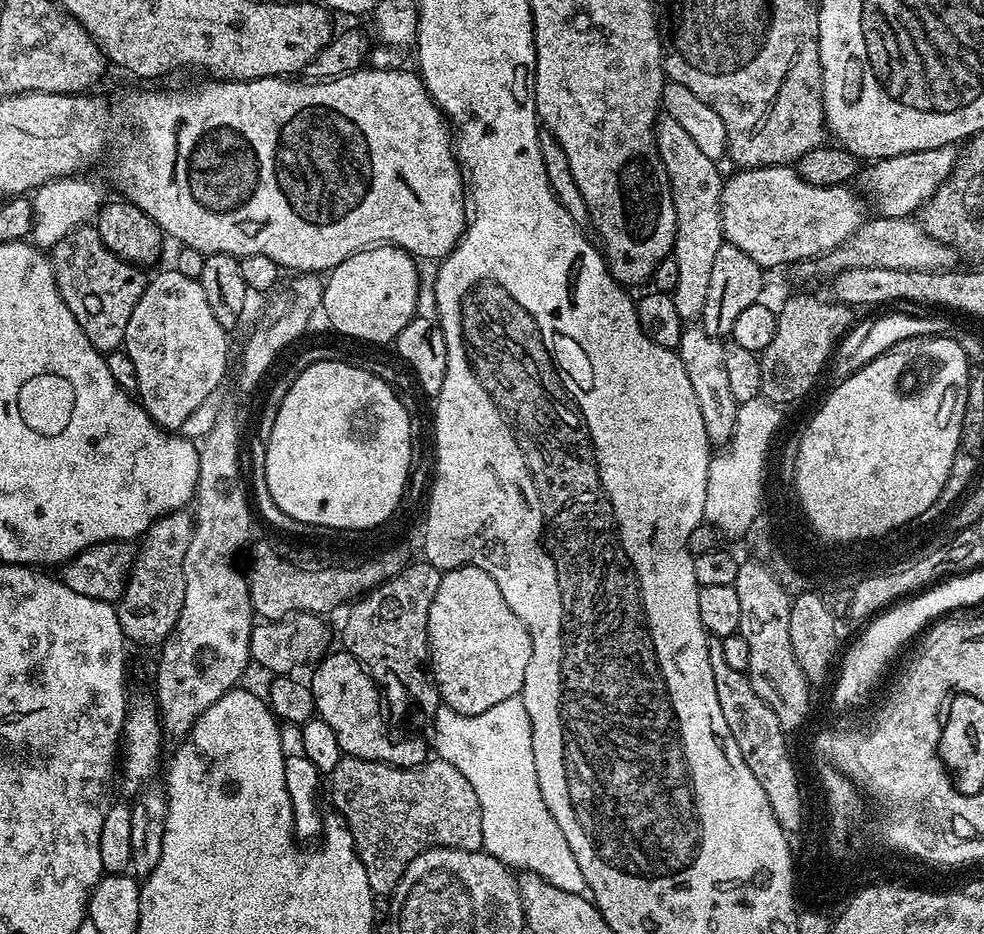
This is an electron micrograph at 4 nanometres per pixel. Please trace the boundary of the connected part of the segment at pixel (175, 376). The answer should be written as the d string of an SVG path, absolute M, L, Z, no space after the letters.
M168 270L158 273L153 280L151 277L145 283L142 298L138 298L138 306L134 306L130 322L126 322L122 347L130 354L130 362L134 362L134 374L140 392L138 402L148 411L154 423L169 430L178 430L186 418L198 410L198 406L213 399L212 391L228 370L228 336L229 329L219 325L210 306L206 306L206 294L199 280Z

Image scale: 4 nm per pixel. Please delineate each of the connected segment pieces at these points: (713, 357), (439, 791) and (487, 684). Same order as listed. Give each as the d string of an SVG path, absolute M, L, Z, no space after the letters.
M703 326L685 327L678 355L686 366L686 378L694 388L694 398L698 400L698 410L702 412L702 422L708 431L709 441L716 442L729 434L736 424L737 403L730 394L730 382L726 379L725 341L706 334Z
M344 754L330 773L330 780L332 804L336 807L333 809L348 825L356 853L366 870L370 890L377 897L387 897L394 891L404 867L425 848L457 848L463 852L483 849L482 810L478 806L478 794L474 794L474 786L470 786L470 782L462 778L462 773L450 766L450 762L429 758L422 764L397 766Z
M461 564L458 568L449 568L441 575L438 590L434 590L434 598L428 611L428 664L430 680L440 691L440 696L447 707L458 714L473 716L482 714L482 710L490 710L490 706L498 706L505 698L519 696L526 682L526 666L530 666L532 643L526 626L510 610L506 598L502 598L502 590L498 590L498 582L473 564Z

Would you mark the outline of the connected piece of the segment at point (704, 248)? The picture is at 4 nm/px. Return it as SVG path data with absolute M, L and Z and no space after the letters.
M666 114L656 122L656 149L672 188L672 201L676 215L676 247L678 262L678 286L670 293L674 307L685 322L699 321L706 306L706 290L710 290L710 273L714 270L714 257L726 243L722 230L720 195L724 180L716 167L717 161L706 158L690 134Z

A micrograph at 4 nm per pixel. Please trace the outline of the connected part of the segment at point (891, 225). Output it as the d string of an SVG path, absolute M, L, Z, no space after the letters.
M875 218L869 219L860 231L840 245L833 252L819 257L818 264L827 274L845 272L848 268L889 268L890 270L918 270L935 272L953 267L953 249L927 236L923 227L912 218Z

